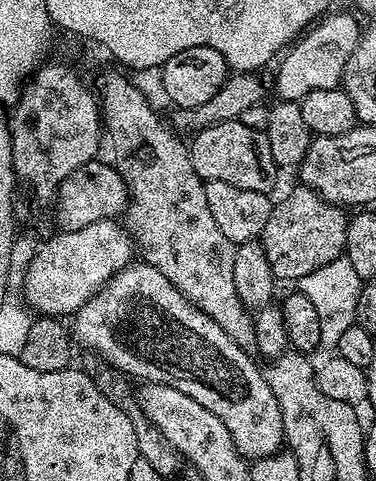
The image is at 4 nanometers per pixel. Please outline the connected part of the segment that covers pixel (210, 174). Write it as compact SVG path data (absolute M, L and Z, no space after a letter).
M239 120L206 127L191 138L190 152L194 171L198 171L203 182L217 181L231 183L233 187L246 187L246 191L273 192L278 176L274 155L270 155L270 143L266 135L254 131L254 127L246 127Z

